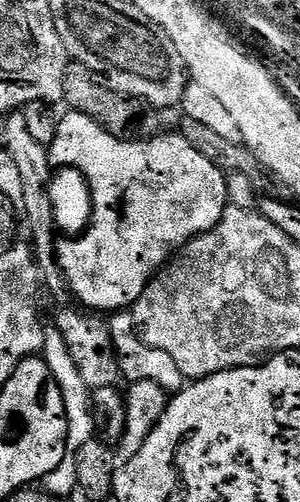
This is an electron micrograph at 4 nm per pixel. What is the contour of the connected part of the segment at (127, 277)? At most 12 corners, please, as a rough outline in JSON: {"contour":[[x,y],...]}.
{"contour":[[59,120],[56,169],[94,196],[58,241],[70,295],[114,314],[229,206],[180,134]]}

